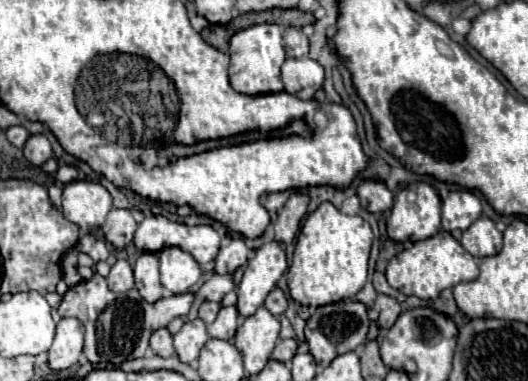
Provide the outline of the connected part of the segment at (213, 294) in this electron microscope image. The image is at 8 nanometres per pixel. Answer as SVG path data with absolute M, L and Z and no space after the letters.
M214 273L214 275L198 289L196 301L194 301L188 317L190 317L190 319L196 319L196 317L198 317L198 305L202 305L204 301L216 301L216 303L220 303L222 297L224 297L228 291L232 291L234 287L236 287L236 283L234 283L234 275L232 275L232 273L226 273L226 275Z

